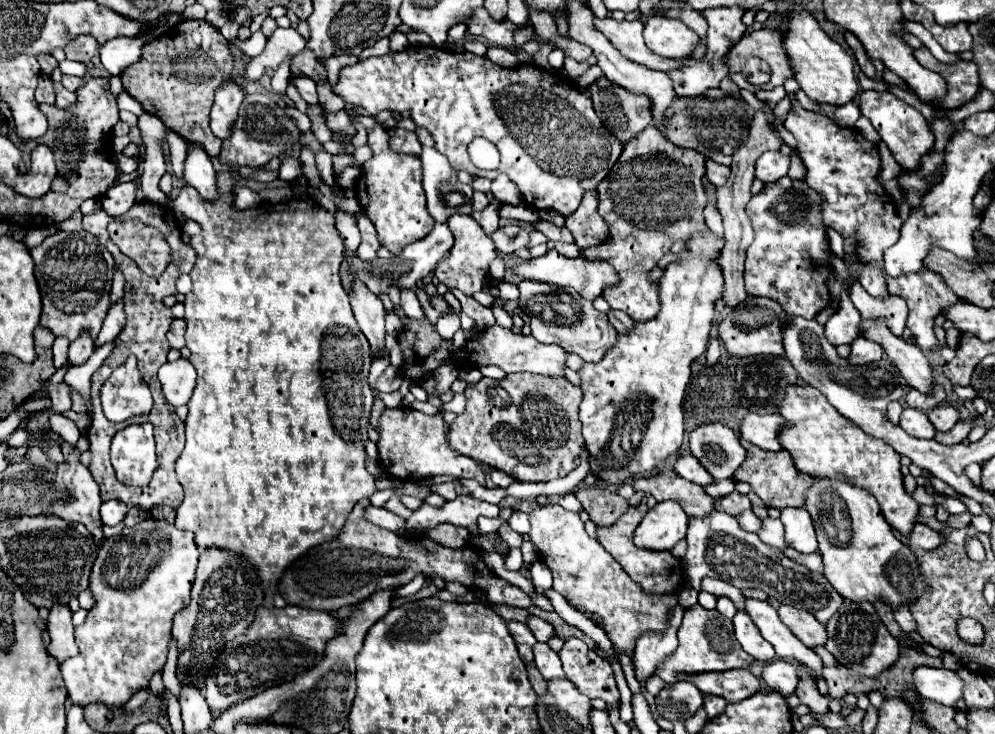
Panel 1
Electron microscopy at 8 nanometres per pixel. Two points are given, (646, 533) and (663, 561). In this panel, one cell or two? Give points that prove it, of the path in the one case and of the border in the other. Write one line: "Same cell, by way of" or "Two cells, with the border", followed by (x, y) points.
Two cells, with the border (642, 519), (634, 533), (633, 540), (636, 547), (646, 551), (670, 552)

